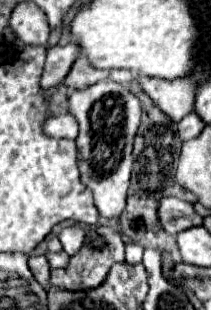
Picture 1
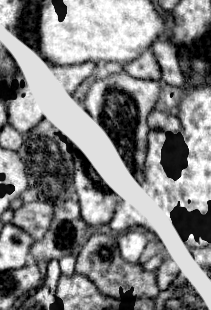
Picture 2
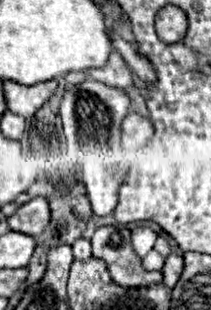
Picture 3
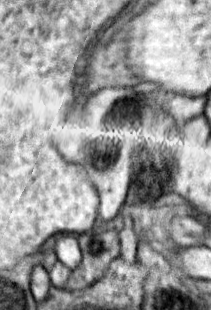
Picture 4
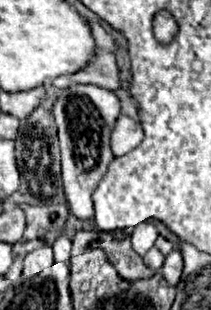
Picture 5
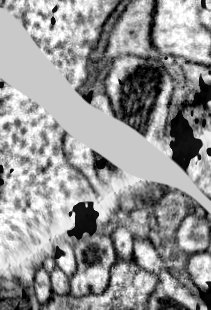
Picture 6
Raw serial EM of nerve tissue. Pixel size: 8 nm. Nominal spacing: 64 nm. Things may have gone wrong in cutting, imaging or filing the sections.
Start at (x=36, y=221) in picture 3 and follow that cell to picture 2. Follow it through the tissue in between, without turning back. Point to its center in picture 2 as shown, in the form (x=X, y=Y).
(x=36, y=217)

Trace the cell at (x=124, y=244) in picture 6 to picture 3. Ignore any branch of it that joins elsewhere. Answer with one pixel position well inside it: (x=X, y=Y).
(x=82, y=250)

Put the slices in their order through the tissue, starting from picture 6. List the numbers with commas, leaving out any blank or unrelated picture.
6, 4, 5, 3, 1, 2

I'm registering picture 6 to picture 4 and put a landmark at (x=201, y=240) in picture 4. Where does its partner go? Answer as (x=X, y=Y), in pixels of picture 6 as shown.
(x=200, y=243)

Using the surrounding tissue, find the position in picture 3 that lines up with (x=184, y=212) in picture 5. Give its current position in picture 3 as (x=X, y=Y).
(x=180, y=217)

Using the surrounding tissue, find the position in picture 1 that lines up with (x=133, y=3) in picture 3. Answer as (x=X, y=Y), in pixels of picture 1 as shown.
(x=70, y=2)

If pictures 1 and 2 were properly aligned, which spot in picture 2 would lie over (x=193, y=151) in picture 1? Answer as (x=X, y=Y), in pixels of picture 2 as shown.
(x=6, y=159)

